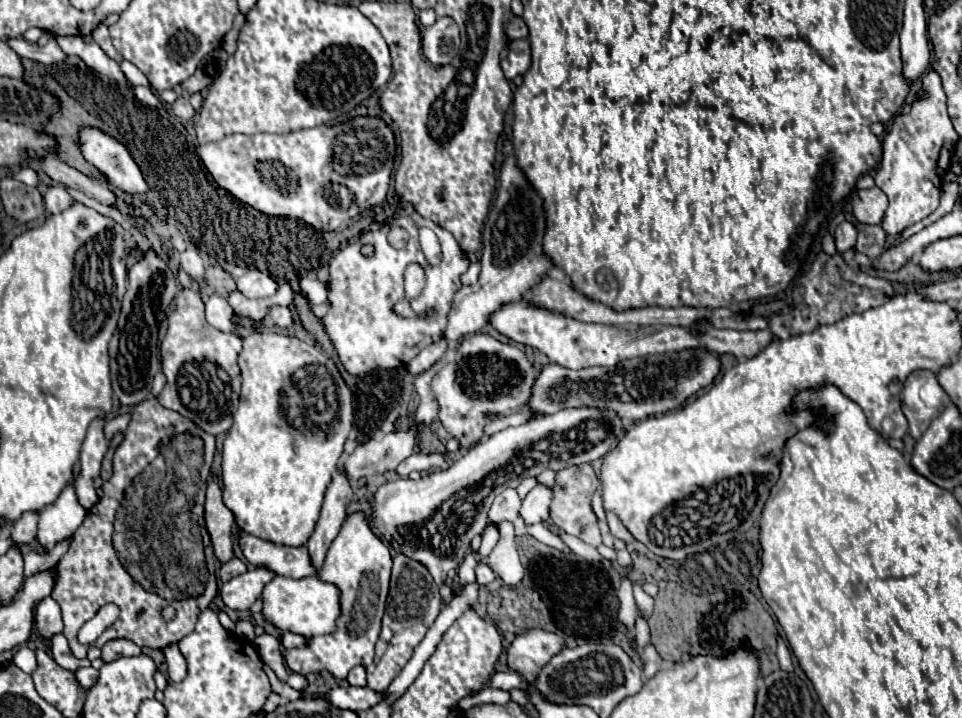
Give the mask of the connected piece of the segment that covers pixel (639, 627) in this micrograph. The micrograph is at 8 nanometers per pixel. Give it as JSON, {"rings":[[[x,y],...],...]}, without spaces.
{"rings":[[[638,614],[636,618],[636,640],[638,640],[638,646],[644,648],[648,642],[650,642],[650,630],[648,630],[648,624],[646,620]]]}

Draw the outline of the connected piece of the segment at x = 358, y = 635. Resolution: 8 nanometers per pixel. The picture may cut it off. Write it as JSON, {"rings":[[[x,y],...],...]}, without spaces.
{"rings":[[[364,512],[350,514],[338,536],[328,548],[326,560],[320,568],[320,580],[332,582],[342,590],[342,614],[338,618],[338,630],[334,634],[316,636],[306,648],[286,650],[286,664],[298,674],[328,670],[334,678],[344,680],[348,670],[362,664],[368,666],[374,660],[374,644],[380,634],[380,620],[386,606],[390,588],[392,556],[388,546],[372,532]]]}

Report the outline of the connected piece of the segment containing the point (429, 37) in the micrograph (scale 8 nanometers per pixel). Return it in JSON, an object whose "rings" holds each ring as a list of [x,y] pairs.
{"rings":[[[438,18],[422,34],[422,52],[434,66],[446,66],[452,62],[460,46],[460,34],[452,18]]]}

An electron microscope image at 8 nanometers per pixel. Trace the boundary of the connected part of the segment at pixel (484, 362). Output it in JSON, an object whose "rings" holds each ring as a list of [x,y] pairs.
{"rings":[[[488,334],[464,338],[456,350],[456,360],[446,364],[432,380],[440,404],[440,422],[460,440],[462,448],[468,448],[482,438],[482,428],[490,422],[486,412],[506,416],[528,406],[534,378],[536,372],[530,360],[516,346],[502,344]]]}

